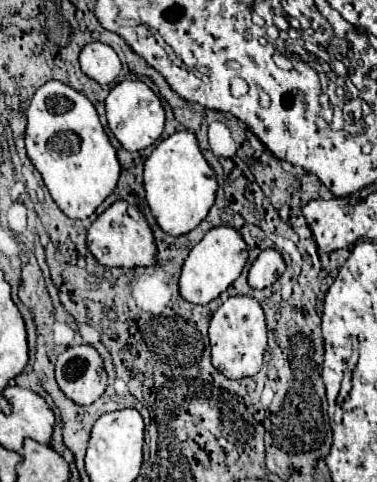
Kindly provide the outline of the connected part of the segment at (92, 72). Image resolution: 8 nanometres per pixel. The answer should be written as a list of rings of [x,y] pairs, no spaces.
[[[89,43],[79,55],[79,63],[85,75],[101,85],[111,83],[121,73],[121,61],[117,53],[105,43]]]

